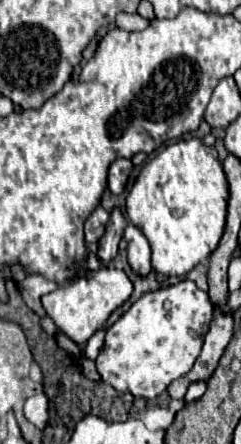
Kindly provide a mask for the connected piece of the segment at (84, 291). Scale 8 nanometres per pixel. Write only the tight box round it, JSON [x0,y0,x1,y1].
[41,267,133,345]

